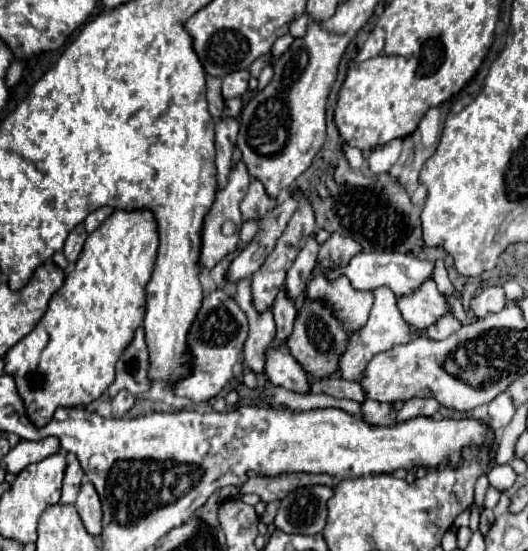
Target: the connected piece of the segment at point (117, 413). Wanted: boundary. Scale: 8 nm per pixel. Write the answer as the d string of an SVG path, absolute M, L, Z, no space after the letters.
M121 390L113 400L111 400L111 406L113 406L113 416L115 418L121 418L125 416L125 412L129 412L129 408L133 406L135 402L135 396L127 390Z

